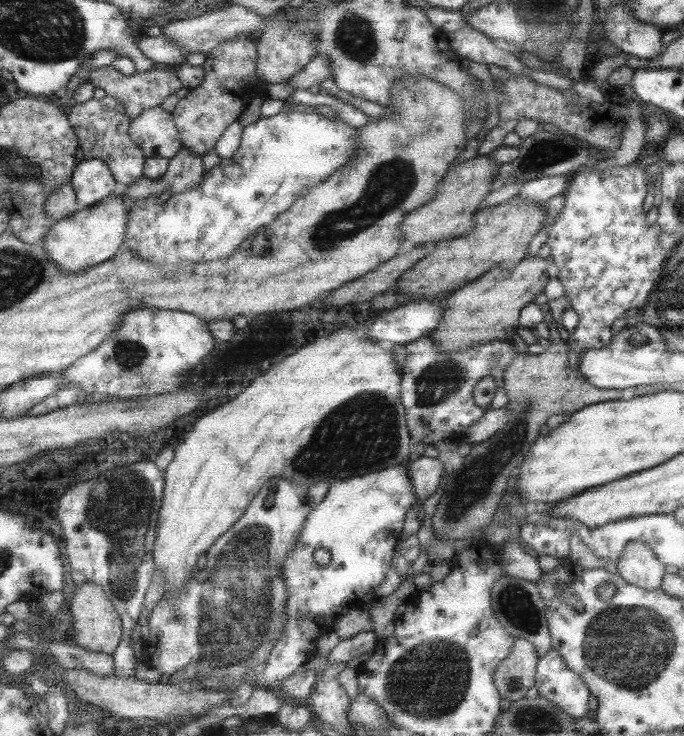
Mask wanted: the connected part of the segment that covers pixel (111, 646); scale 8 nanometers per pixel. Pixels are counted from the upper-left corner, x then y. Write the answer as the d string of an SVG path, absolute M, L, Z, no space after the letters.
M92 581L77 587L71 603L74 618L75 640L78 645L92 652L103 652L113 655L124 642L123 618L114 601L108 597L104 587Z

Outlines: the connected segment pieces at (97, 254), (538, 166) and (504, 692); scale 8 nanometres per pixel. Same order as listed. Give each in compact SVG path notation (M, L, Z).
M112 196L95 207L78 211L70 219L57 221L44 242L51 262L66 273L82 273L114 259L127 244L132 203L130 198Z
M539 128L536 134L532 134L522 140L519 150L516 160L499 166L498 175L492 181L492 192L504 188L508 184L514 184L514 182L524 184L524 182L544 176L571 176L580 166L591 164L592 162L597 163L613 155L609 150L596 147L588 141L572 135L556 134L554 131L551 132L545 128Z
M515 638L512 650L498 666L492 676L502 698L517 701L526 697L526 692L535 684L539 654L528 640Z

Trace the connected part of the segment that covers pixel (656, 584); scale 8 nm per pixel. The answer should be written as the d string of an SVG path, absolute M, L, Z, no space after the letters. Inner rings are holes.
M630 543L624 548L617 562L617 573L628 584L636 585L638 588L658 590L666 574L664 567L646 544Z

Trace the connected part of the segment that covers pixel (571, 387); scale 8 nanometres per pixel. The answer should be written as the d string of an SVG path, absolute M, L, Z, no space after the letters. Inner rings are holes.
M558 336L540 354L516 352L504 370L503 389L508 398L508 423L484 442L473 444L460 470L447 474L445 492L431 516L433 534L444 543L482 538L483 531L493 523L496 507L508 488L508 480L519 469L523 457L540 436L540 428L554 414L571 415L582 407L618 400L620 390L602 390L590 384L585 376L568 363L568 344Z

